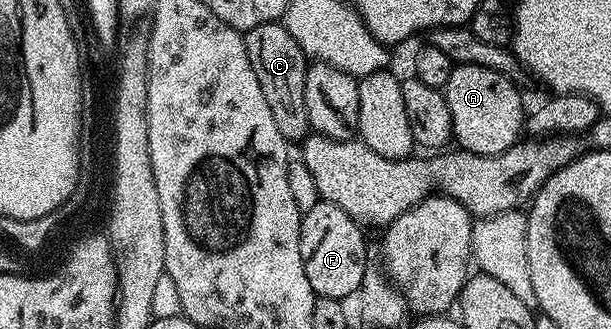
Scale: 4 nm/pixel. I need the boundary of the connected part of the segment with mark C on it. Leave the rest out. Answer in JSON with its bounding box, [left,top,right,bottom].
[243,21,311,143]

